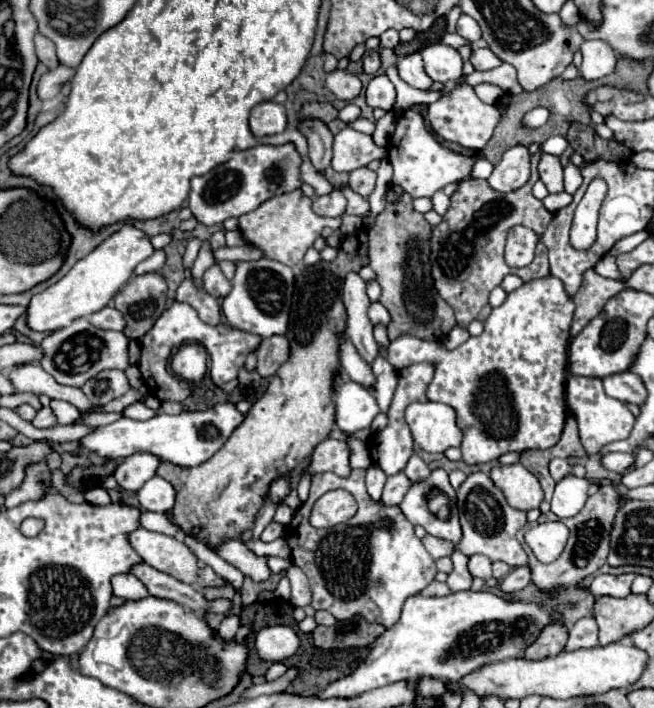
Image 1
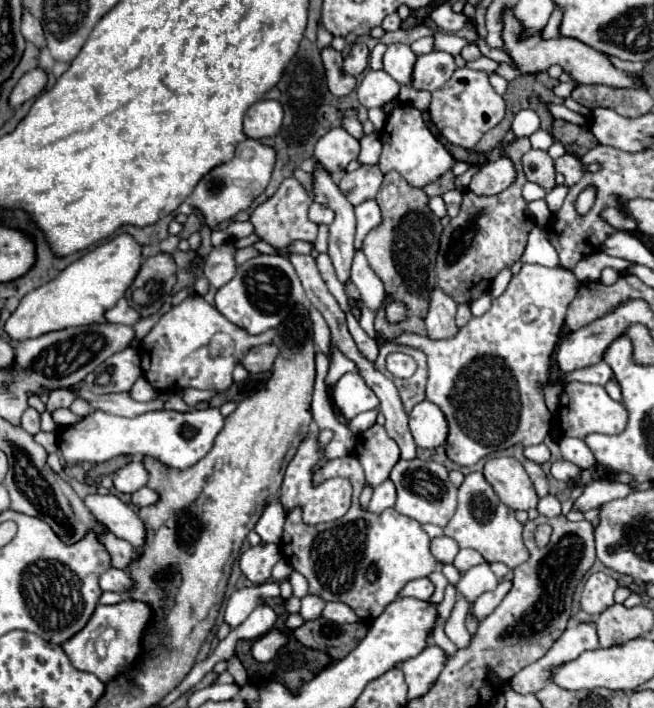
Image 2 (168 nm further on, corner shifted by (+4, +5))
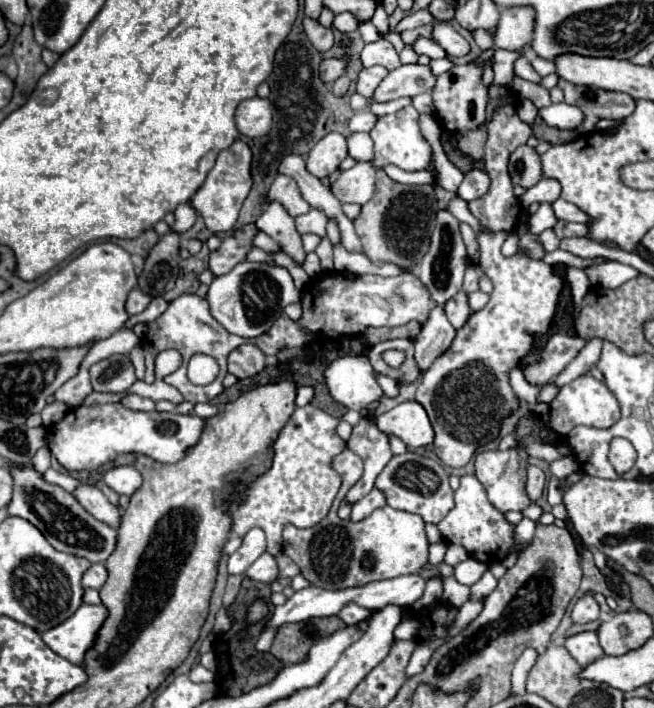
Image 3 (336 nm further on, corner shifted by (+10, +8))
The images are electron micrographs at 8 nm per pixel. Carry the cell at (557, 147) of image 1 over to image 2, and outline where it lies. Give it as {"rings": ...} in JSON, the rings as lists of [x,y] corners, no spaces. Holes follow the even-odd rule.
{"rings":[[[543,129],[535,131],[535,133],[529,137],[529,141],[531,141],[531,147],[533,147],[533,149],[543,149],[543,151],[547,151],[547,149],[555,143],[553,135],[551,135],[549,131],[543,131]]]}

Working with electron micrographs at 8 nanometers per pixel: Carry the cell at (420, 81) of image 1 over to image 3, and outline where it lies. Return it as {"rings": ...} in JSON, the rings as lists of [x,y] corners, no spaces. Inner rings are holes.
{"rings":[[[381,38],[377,42],[371,42],[371,44],[365,44],[365,48],[361,52],[361,62],[363,62],[363,68],[381,64],[387,70],[395,70],[397,66],[401,66],[393,44],[385,38]]]}

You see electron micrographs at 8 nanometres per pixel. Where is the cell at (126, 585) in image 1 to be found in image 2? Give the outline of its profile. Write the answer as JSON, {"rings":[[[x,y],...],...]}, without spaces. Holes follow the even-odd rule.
{"rings":[[[111,567],[109,571],[105,571],[105,573],[101,575],[99,585],[101,585],[103,591],[123,593],[123,591],[133,589],[133,579],[131,579],[131,573],[129,573],[129,571],[121,571],[121,569]]]}

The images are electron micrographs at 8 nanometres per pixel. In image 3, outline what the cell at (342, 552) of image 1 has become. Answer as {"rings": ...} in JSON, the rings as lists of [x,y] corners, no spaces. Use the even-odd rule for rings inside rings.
{"rings":[[[345,448],[339,456],[335,456],[333,468],[339,472],[343,484],[327,518],[309,530],[297,530],[295,526],[285,526],[283,530],[283,552],[301,568],[301,574],[315,586],[339,590],[349,586],[363,586],[365,582],[419,572],[427,564],[429,550],[423,518],[419,514],[385,506],[375,510],[369,518],[361,522],[339,520],[337,508],[347,490],[363,474],[363,462],[355,452]]]}

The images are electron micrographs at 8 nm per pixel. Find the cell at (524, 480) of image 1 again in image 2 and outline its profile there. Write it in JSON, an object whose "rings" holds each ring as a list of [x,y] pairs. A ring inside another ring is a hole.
{"rings":[[[495,457],[495,459],[489,459],[485,463],[485,469],[483,469],[483,475],[485,479],[493,485],[495,493],[499,495],[499,499],[519,511],[519,509],[533,509],[537,507],[537,493],[535,493],[535,487],[527,475],[527,471],[523,469],[523,465],[513,459],[513,457]]]}

